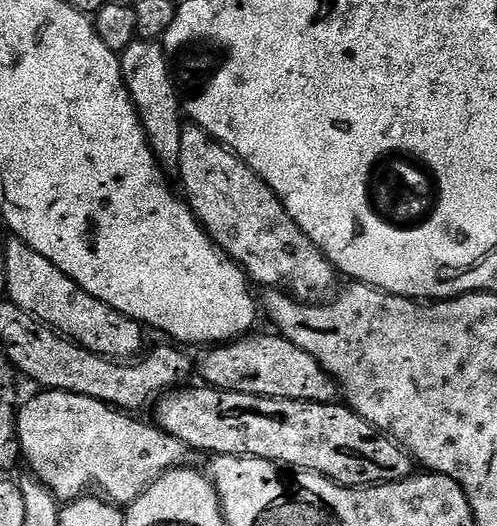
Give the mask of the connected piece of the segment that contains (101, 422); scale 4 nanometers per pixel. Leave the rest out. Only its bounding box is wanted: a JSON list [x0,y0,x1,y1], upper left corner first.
[18,390,182,504]

